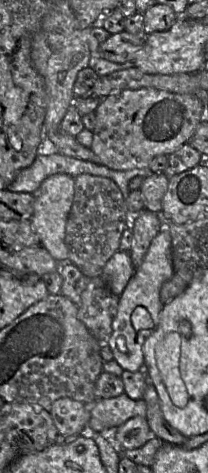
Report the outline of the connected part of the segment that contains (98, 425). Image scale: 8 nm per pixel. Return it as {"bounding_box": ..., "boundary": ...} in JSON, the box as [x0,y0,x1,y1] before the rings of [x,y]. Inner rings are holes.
{"bounding_box":[87,392,147,440],"boundary":[[[125,392],[117,397],[96,399],[88,408],[91,418],[87,429],[93,429],[107,440],[114,439],[115,430],[130,418],[147,414],[145,401],[134,400]]]}

